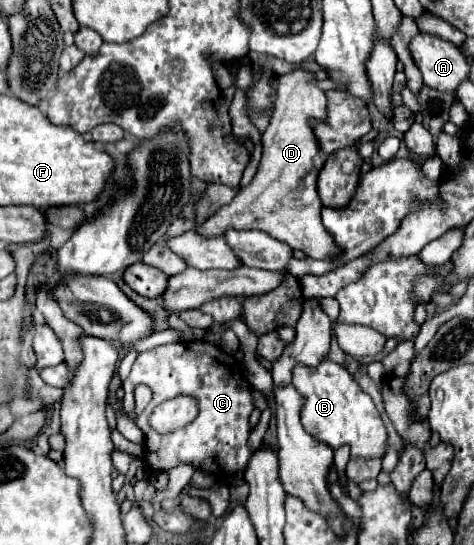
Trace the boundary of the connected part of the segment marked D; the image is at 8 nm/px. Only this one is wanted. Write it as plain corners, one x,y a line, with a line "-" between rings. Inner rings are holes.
296,68
288,74
278,76
278,98
276,98
274,114
270,118
270,126
262,134
262,160
260,160
256,176
244,190
238,190
238,194
234,196
230,204
222,206
212,218
208,218
200,228
196,228
196,232
210,238
210,236
222,236
226,228
238,228
238,230
252,228
252,230
264,230
270,236
286,242
290,248
298,248
306,256
316,258
316,260
328,260
338,254
338,248
334,246
332,236
322,226
320,198
316,192
316,180
318,180
318,172
324,166
324,158
320,152
320,144
314,136
312,120
326,122
326,102
328,102
326,92
320,90
316,82
318,82
316,74
304,68

